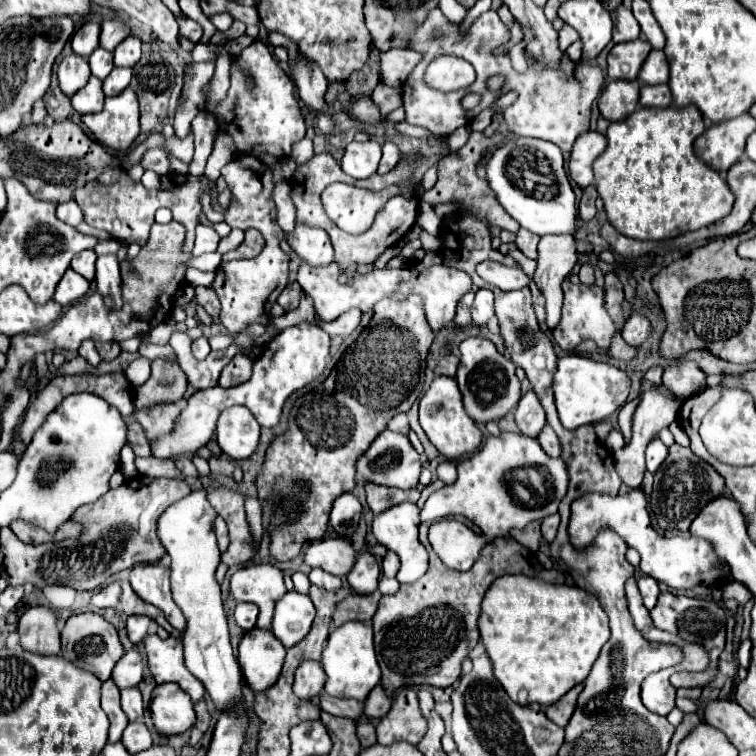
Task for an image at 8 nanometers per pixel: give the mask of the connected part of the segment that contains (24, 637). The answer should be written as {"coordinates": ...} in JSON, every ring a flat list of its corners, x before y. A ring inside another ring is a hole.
{"coordinates":[[47,606,27,608,19,618,19,634,21,646,27,652,59,654,61,650,57,616]]}

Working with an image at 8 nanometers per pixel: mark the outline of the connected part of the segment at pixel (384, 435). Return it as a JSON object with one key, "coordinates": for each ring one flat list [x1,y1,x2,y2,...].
{"coordinates":[[383,430,369,450,357,460,357,478,361,482,371,482,377,486,389,486,399,490,411,490,419,484,419,472,421,472,421,456,411,446,409,438,391,430]]}

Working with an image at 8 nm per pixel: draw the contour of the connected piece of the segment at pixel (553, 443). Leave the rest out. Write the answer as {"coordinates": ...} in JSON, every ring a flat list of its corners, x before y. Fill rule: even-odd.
{"coordinates":[[545,426,545,428,541,430,541,434,537,436,537,440,539,440,541,448,543,448,549,456,553,456,553,458,561,456,561,442,559,442,557,434,553,434,553,428,551,428,551,426]]}

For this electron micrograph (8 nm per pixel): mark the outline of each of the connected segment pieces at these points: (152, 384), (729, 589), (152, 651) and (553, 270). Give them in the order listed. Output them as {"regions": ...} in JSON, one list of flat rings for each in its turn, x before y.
{"regions":[[[153,360,149,380,143,386,135,388,135,410,143,410,155,404,179,402,185,394,185,388,187,382,185,374,179,370,179,364]],[[729,582,729,584,725,584,723,588,721,588,721,600,729,600,729,598,733,598,733,600,737,600,739,604,745,604,749,598,751,598,751,594,749,594,749,590,745,590,745,586,741,586,741,582]],[[157,634,145,638,149,670,157,684,177,682,197,704,205,696,205,686,187,670,183,662,183,644,179,638,161,640]],[[571,234,541,236,537,252,539,260,535,270,535,282,539,284,545,296,547,326,553,330,561,318,561,302,563,302,561,284,571,274,573,266,579,260,575,238]]]}

